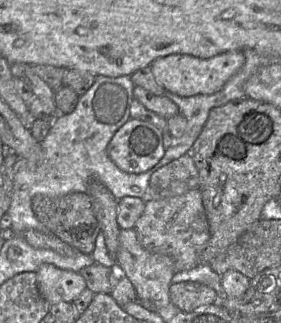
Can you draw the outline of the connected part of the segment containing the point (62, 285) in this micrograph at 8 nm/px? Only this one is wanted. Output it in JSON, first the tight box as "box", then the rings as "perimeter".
{"box":[35,264,87,305],"perimeter":[[[52,264],[41,265],[35,273],[39,291],[50,305],[72,302],[87,288],[85,279],[78,272]]]}

